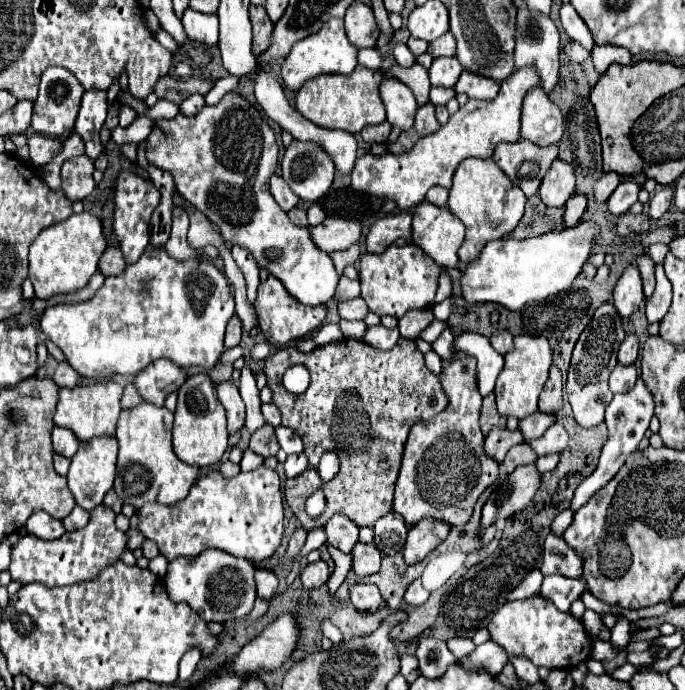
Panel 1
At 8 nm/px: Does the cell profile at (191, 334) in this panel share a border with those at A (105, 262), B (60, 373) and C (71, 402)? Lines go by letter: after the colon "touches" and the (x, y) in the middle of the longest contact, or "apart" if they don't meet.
A: touches (118, 274)
B: touches (73, 368)
C: touches (101, 379)

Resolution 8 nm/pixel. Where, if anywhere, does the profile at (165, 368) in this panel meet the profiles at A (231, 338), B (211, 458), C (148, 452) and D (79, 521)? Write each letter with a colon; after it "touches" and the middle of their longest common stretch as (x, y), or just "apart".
A: apart
B: touches (182, 384)
C: touches (153, 403)
D: apart

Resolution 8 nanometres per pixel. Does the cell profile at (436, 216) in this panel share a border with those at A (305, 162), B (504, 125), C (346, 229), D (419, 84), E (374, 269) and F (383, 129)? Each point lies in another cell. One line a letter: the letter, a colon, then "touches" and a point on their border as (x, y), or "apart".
A: apart
B: touches (417, 204)
C: apart
D: apart
E: touches (427, 254)
F: apart

